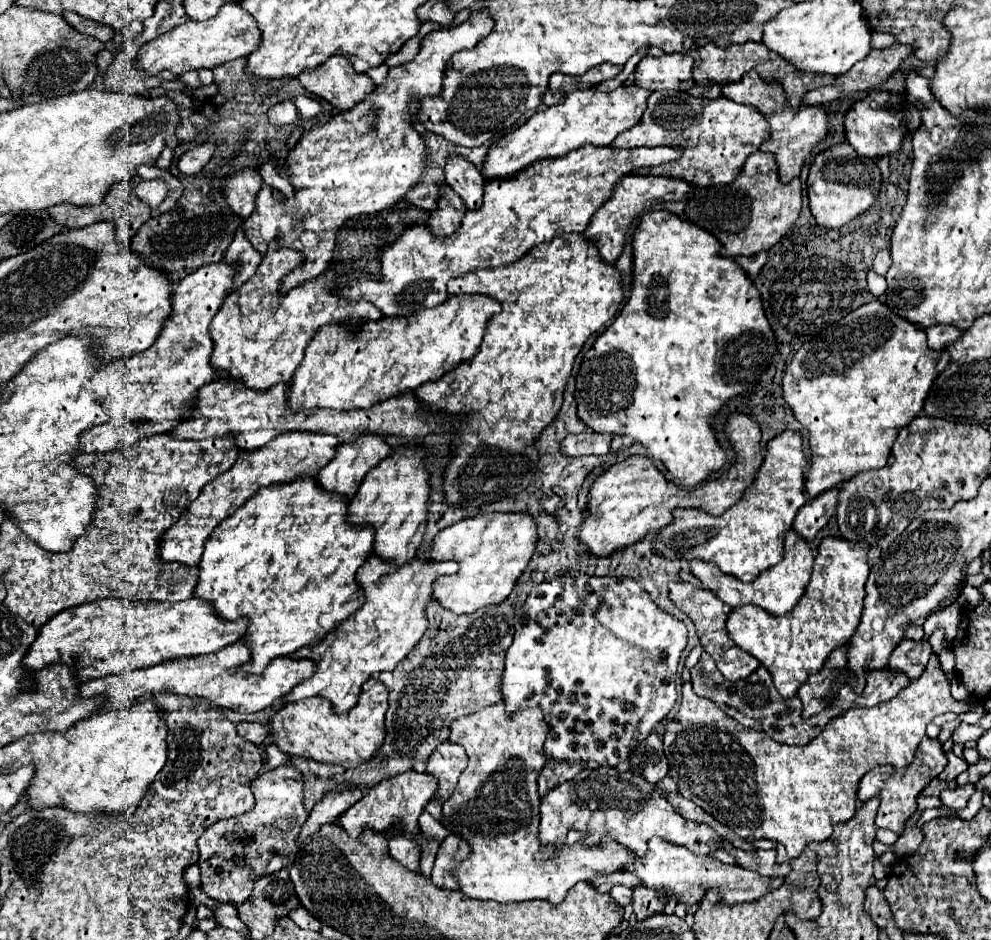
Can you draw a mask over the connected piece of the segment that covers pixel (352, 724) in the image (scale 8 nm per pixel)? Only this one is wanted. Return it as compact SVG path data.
M368 679L362 685L358 705L354 705L348 713L336 713L330 701L324 701L324 697L286 703L270 719L270 737L272 743L288 755L300 755L322 763L338 763L342 767L356 767L374 757L374 753L380 749L386 737L386 709L388 691L384 683L378 679Z

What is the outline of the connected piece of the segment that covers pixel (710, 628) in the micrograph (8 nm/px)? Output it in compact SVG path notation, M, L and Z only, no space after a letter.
M670 581L668 583L670 589L670 599L692 619L692 623L696 625L700 643L704 647L706 653L712 655L712 659L718 665L718 671L728 679L728 681L738 681L748 677L752 671L758 669L760 661L756 657L752 657L750 653L746 653L744 649L740 649L728 635L726 631L726 611L724 611L724 603L710 591L710 589L698 589L692 583L686 581Z

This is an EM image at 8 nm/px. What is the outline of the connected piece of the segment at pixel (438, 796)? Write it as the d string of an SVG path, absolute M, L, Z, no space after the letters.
M442 741L442 745L438 745L436 751L428 757L426 771L438 777L434 799L440 805L452 795L452 789L456 789L456 781L464 771L466 763L468 763L468 757L462 745L456 745L452 741Z

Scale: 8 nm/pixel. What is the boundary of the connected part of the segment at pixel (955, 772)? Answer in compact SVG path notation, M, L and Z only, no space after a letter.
M956 757L956 761L948 761L946 769L938 775L938 779L942 779L942 781L952 781L952 779L956 779L962 771L966 771L966 767L968 767L968 763L966 763L964 759Z

